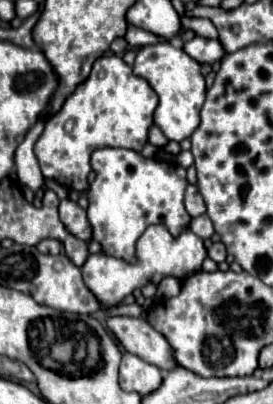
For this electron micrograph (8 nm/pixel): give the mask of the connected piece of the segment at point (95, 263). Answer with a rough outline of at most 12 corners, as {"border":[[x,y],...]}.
{"border":[[164,226],[138,238],[136,264],[90,254],[84,284],[104,308],[164,276],[200,272],[202,240]]}

